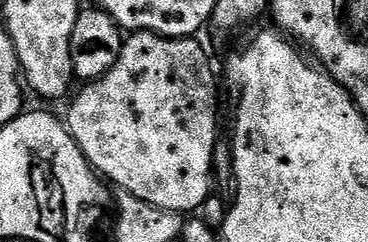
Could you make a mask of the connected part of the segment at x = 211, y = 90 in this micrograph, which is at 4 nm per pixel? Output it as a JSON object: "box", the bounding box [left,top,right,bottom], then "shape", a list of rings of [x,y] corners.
{"box":[64,32,220,214],"shape":[[[135,32],[127,35],[120,50],[120,58],[116,58],[112,70],[108,70],[99,80],[89,81],[85,86],[82,86],[78,97],[70,104],[70,113],[64,116],[64,123],[70,129],[70,136],[78,143],[95,173],[101,174],[107,181],[110,179],[112,183],[119,184],[117,187],[121,191],[132,194],[160,210],[183,214],[197,213],[202,205],[211,199],[210,180],[212,184],[214,145],[220,140],[220,136],[218,136],[218,84],[214,81],[210,60],[206,57],[205,50],[197,44],[198,42],[194,38],[157,36],[155,32]]]}

